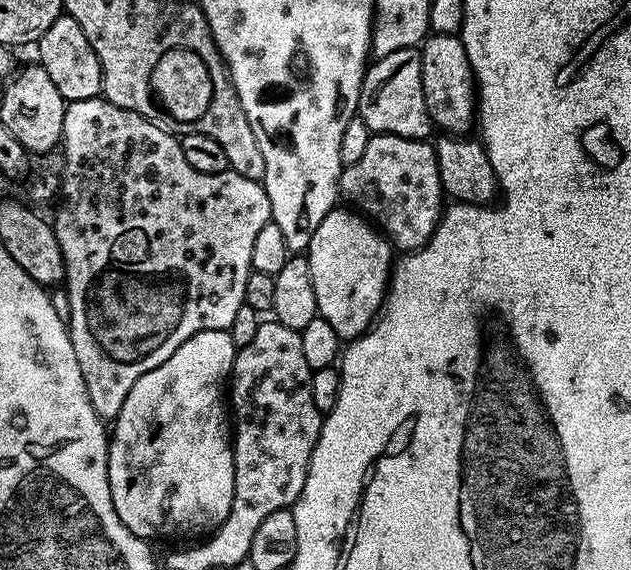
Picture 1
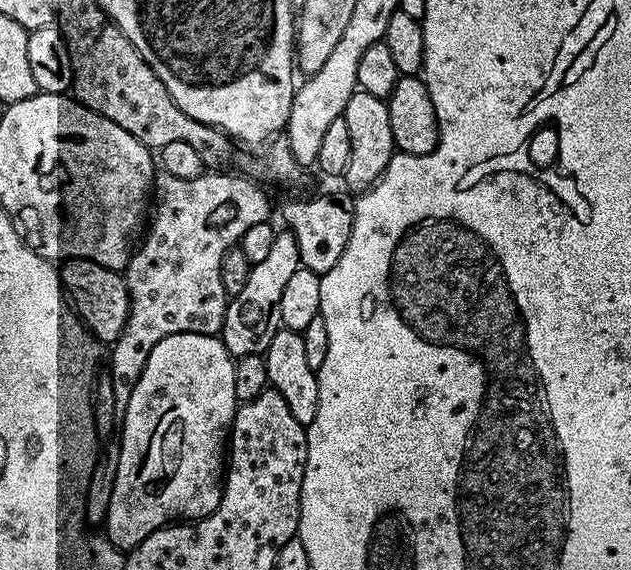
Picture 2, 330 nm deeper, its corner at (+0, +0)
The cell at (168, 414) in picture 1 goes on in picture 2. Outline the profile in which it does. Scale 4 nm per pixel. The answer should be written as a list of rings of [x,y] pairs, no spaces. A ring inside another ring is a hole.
[[[183,332],[162,338],[162,342],[154,346],[134,386],[134,394],[130,394],[130,402],[122,410],[122,427],[118,432],[118,474],[114,478],[114,495],[110,498],[106,521],[106,536],[114,547],[134,549],[159,528],[173,522],[205,520],[218,510],[224,493],[226,445],[237,407],[234,358],[219,335],[199,336]]]

